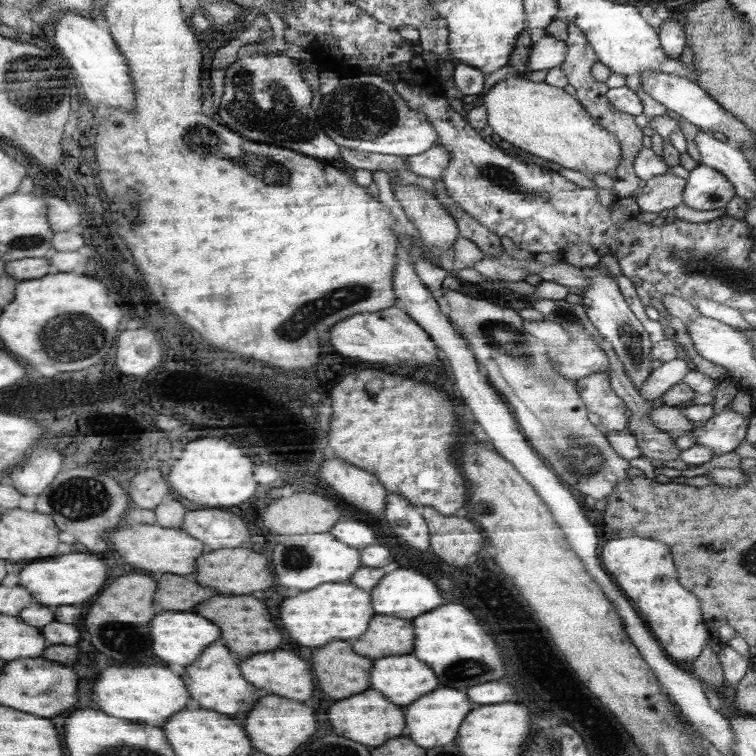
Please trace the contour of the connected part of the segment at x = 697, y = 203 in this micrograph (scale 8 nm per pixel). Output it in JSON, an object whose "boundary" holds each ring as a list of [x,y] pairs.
{"boundary":[[[698,164],[689,172],[684,186],[684,204],[694,210],[725,208],[737,195],[725,173],[705,164]]]}

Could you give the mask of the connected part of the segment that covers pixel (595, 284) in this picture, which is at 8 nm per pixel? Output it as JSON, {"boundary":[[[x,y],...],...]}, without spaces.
{"boundary":[[[598,265],[594,267],[582,268],[585,275],[589,278],[589,286],[583,289],[583,307],[585,308],[587,317],[590,322],[599,330],[601,336],[612,344],[614,352],[624,365],[625,374],[628,374],[636,390],[641,390],[641,386],[645,380],[652,374],[652,342],[648,332],[644,330],[644,326],[640,324],[640,320],[632,314],[632,310],[628,308],[624,296],[620,294],[620,288],[614,280],[610,280],[608,275],[604,275],[598,271]]]}

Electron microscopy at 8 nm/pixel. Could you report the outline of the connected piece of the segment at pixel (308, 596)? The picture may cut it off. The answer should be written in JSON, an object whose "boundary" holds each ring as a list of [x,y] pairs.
{"boundary":[[[344,582],[322,584],[322,588],[314,588],[310,592],[300,592],[294,598],[286,598],[280,606],[280,624],[290,634],[290,638],[298,640],[298,644],[308,648],[320,648],[330,640],[350,640],[358,638],[366,632],[370,618],[374,616],[370,592]]]}

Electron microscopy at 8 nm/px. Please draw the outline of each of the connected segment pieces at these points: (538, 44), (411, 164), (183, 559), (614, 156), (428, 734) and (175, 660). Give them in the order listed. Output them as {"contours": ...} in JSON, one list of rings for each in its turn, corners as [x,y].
{"contours":[[[[544,35],[533,41],[532,50],[527,62],[529,72],[550,70],[560,67],[566,56],[565,41],[550,35]]],[[[434,145],[421,155],[404,158],[405,164],[414,174],[426,178],[441,179],[446,167],[452,162],[450,151],[442,145]]],[[[126,526],[117,528],[107,534],[114,550],[132,566],[142,568],[155,573],[171,573],[172,575],[186,576],[196,572],[196,560],[204,552],[204,544],[190,533],[184,532],[181,528],[164,528],[164,526]]],[[[508,76],[482,96],[482,104],[487,110],[489,132],[496,132],[501,140],[506,140],[514,147],[521,148],[527,153],[539,156],[548,161],[556,162],[564,168],[582,172],[591,181],[595,174],[609,175],[621,163],[621,144],[617,137],[610,134],[593,115],[577,100],[562,88],[555,88],[544,82],[531,82],[525,76]]],[[[456,688],[433,690],[418,699],[418,704],[410,704],[406,708],[406,720],[410,720],[410,732],[406,732],[406,736],[410,736],[416,744],[425,749],[450,744],[460,734],[461,724],[475,707],[476,704],[472,704],[462,690]]],[[[162,612],[149,624],[149,632],[154,636],[154,654],[164,662],[180,666],[192,664],[206,646],[220,638],[220,628],[214,622],[192,612]]]]}

